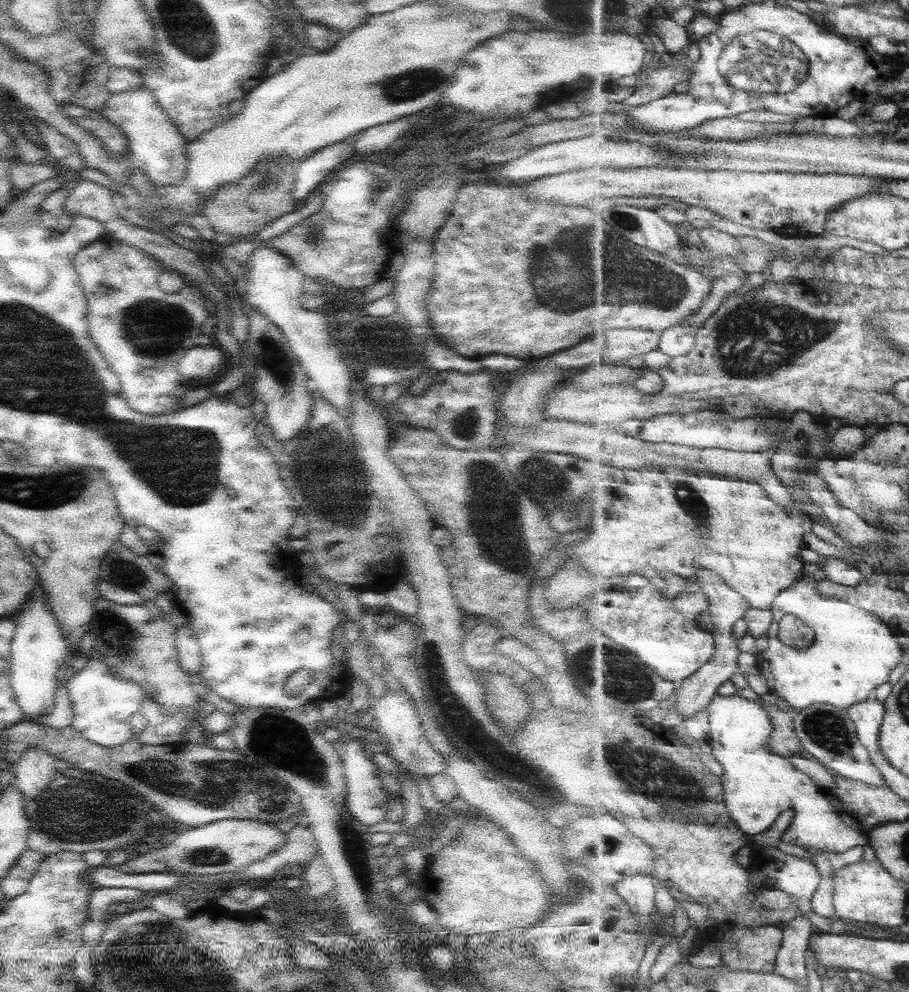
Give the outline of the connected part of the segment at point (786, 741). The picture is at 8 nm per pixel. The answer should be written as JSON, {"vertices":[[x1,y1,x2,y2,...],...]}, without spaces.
{"vertices":[[759,697,757,701,760,701,762,707,766,708,770,714,772,731,768,744,770,744,771,750,783,757,793,756,793,754,808,756,802,748,799,737,795,734,794,714,784,712,775,704,764,702]]}

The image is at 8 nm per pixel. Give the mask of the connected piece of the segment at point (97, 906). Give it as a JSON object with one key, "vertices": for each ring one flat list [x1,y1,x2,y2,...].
{"vertices":[[99,887,90,894,88,900,88,920,104,920,110,915,115,902,133,902,148,897,150,894,129,888]]}

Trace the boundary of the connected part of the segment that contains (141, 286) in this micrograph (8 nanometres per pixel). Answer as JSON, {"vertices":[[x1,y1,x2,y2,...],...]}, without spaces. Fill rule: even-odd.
{"vertices":[[107,234,81,248,73,257,72,265,86,296,89,338,103,354,109,369,117,375,127,405,135,412,146,415,181,410,179,398,188,388,184,385,185,378,178,374,177,366,183,354,202,341,201,327,209,316,203,305,204,295,189,280,183,281,183,274,166,269,150,254,120,243],[161,273,168,275,171,282,180,280,180,289,174,293,159,290,157,278]]}

